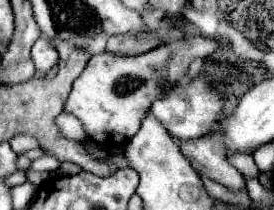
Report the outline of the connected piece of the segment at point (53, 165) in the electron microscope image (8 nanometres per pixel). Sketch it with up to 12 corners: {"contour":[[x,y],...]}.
{"contour":[[51,153],[33,161],[31,171],[57,171],[59,161]]}

